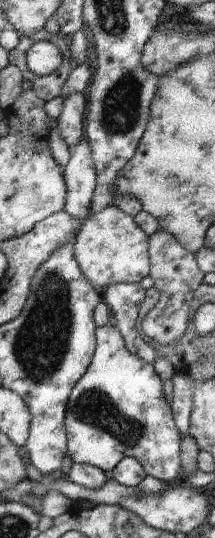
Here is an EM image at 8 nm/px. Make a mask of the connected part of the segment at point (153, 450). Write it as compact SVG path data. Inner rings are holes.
M98 325L95 329L95 352L92 361L86 373L72 388L65 413L67 455L73 463L88 464L102 471L110 471L121 459L133 457L140 462L146 476L155 477L164 483L181 482L182 436L174 424L171 403L164 398L162 383L153 364L142 361L128 351L116 326Z

